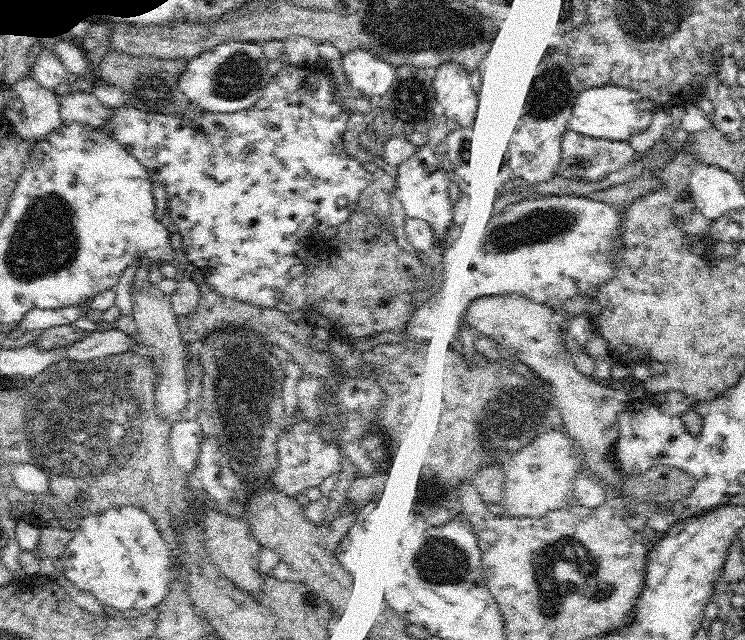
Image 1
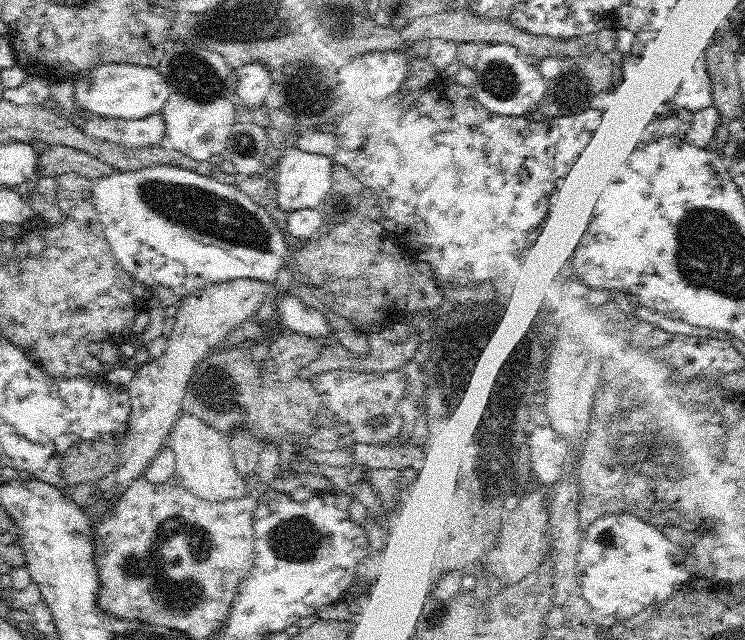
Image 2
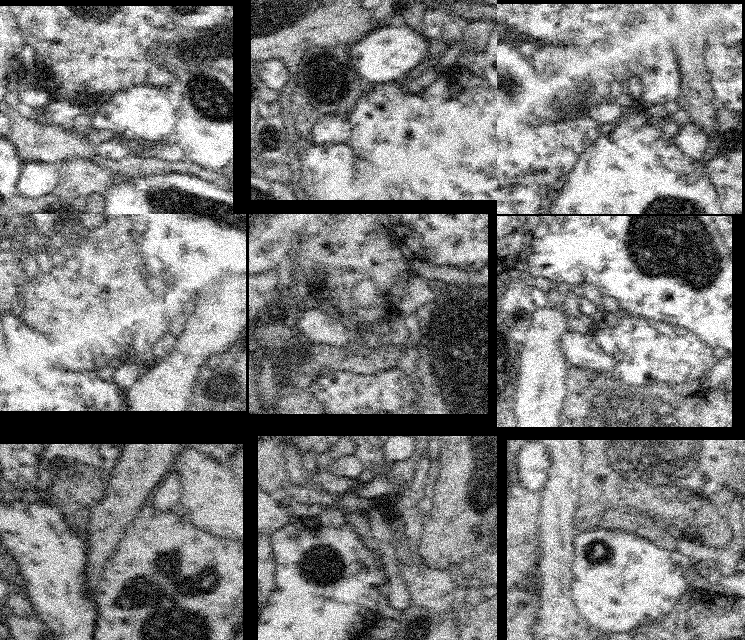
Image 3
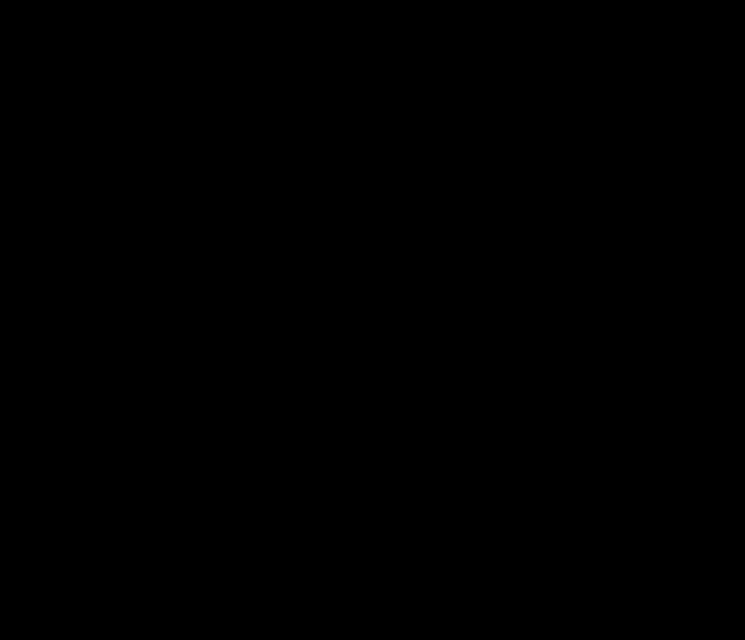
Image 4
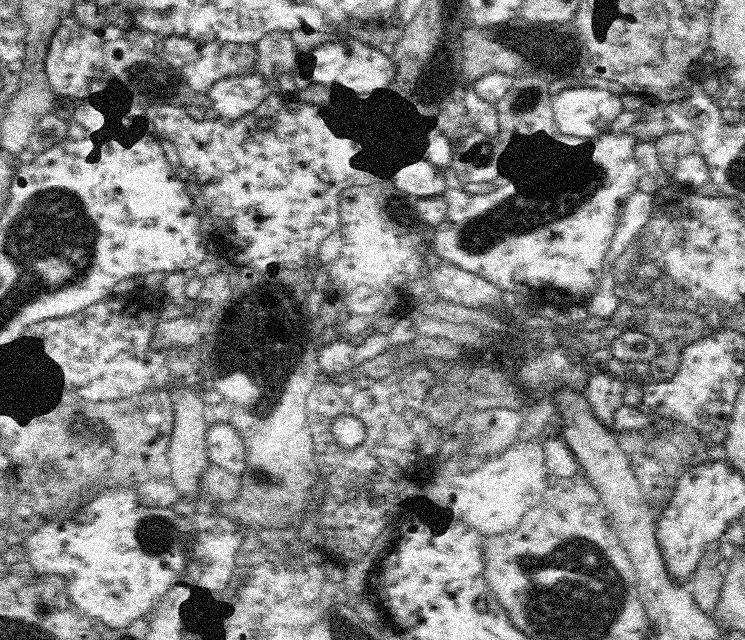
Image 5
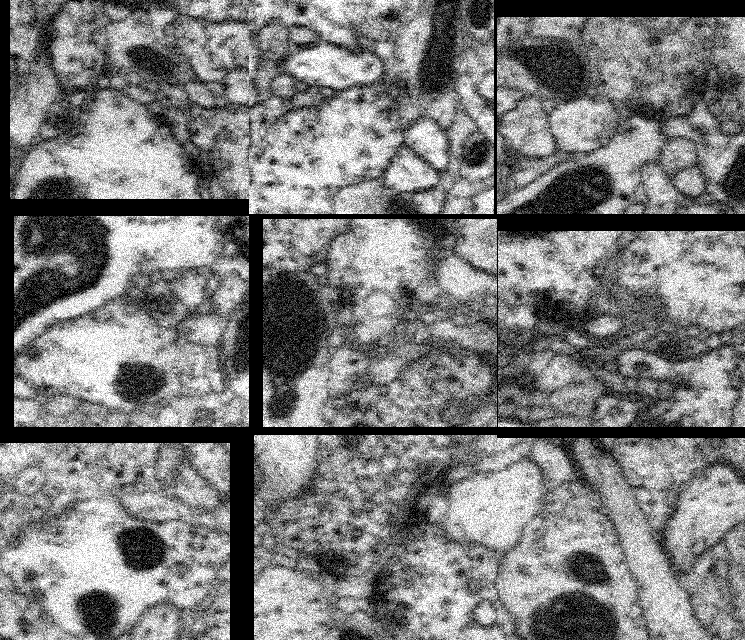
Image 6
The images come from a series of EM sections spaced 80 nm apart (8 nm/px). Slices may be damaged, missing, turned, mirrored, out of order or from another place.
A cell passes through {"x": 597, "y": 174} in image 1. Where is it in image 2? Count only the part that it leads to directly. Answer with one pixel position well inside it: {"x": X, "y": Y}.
{"x": 137, "y": 132}

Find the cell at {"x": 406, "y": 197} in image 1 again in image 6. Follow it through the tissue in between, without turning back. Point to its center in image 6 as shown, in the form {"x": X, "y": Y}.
{"x": 405, "y": 171}

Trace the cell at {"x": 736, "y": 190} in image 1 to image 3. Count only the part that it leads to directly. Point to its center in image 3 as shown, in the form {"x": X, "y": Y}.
{"x": 38, "y": 178}

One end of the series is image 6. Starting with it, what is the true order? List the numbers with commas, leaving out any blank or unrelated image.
6, 5, 3, 2, 1

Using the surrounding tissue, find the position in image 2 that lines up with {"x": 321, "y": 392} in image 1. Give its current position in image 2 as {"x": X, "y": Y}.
{"x": 391, "y": 387}

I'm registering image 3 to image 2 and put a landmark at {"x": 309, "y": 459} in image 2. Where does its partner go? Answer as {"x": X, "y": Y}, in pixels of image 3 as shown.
{"x": 335, "y": 487}

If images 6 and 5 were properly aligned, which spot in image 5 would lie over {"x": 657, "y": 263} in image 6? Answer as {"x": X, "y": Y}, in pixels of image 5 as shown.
{"x": 657, "y": 245}

